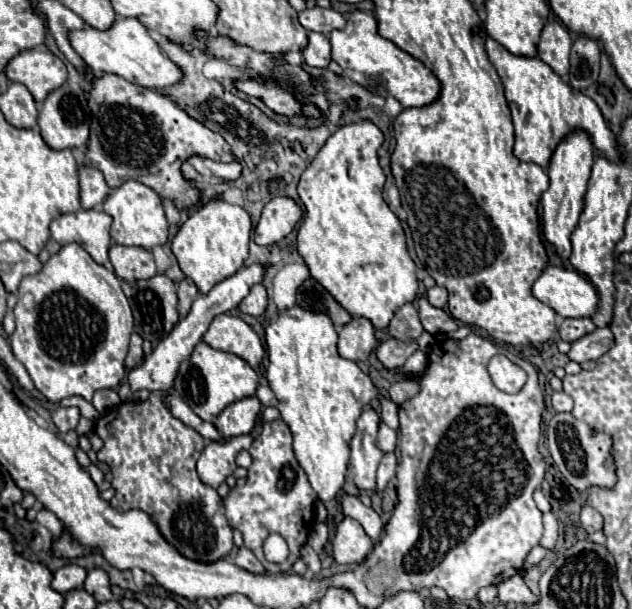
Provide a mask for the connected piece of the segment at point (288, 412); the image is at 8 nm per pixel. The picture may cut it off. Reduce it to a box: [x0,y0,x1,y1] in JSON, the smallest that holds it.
[266,306,378,552]

